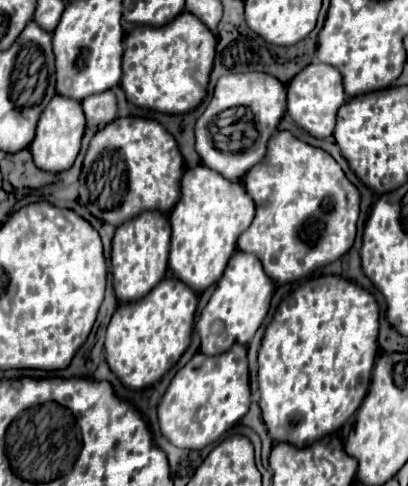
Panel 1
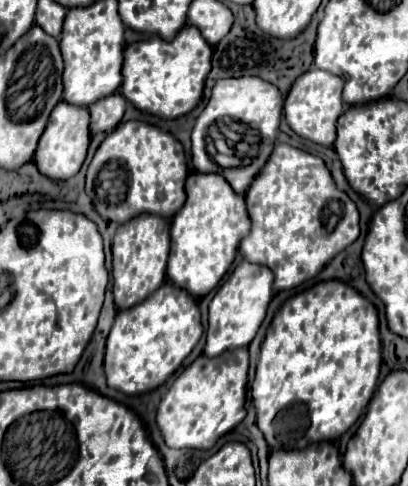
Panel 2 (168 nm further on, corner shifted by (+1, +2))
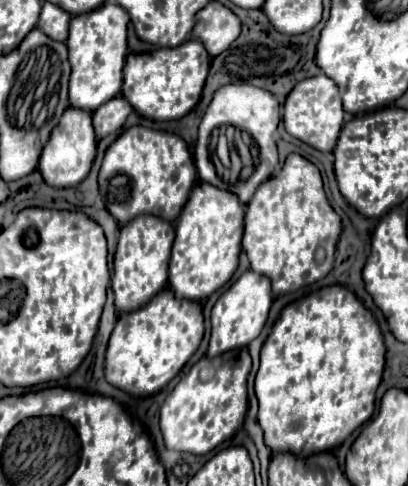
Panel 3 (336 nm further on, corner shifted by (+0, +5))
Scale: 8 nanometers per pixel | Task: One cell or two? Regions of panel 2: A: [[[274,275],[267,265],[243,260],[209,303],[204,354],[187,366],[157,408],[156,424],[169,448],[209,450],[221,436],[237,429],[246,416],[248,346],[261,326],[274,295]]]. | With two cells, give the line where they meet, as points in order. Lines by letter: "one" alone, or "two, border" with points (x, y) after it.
A: two, border (246, 347), (241, 346), (226, 350), (214, 356), (203, 354)

